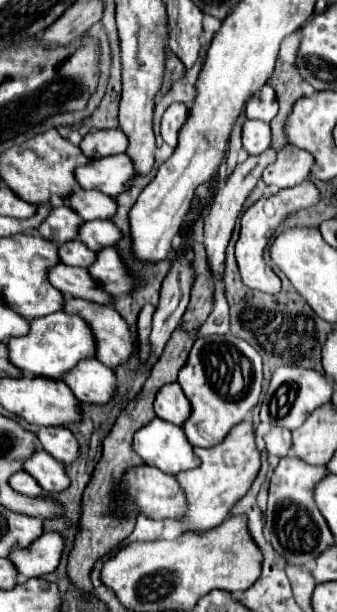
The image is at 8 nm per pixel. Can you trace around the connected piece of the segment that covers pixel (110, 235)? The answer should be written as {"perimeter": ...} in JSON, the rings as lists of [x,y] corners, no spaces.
{"perimeter":[[[95,219],[95,221],[85,221],[79,227],[79,235],[77,235],[91,251],[99,251],[103,247],[115,245],[121,239],[119,229],[107,221],[107,219]]]}

